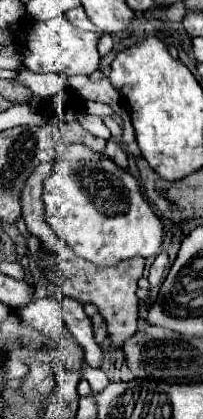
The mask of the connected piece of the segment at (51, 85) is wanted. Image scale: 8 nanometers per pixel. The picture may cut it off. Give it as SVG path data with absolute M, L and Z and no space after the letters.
M19 70L17 80L21 84L25 84L27 88L31 88L31 92L35 96L41 98L53 98L61 88L69 86L69 78L61 76L61 74L35 74L31 70Z

